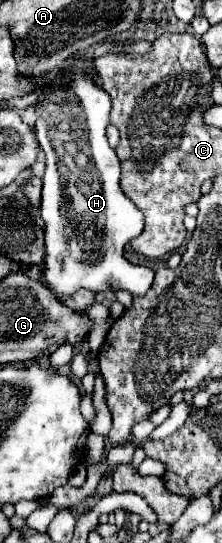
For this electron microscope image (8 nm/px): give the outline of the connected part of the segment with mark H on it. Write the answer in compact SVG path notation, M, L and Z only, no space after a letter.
M70 57L68 73L60 77L64 85L52 85L46 93L40 95L36 105L36 137L46 153L46 171L44 171L44 189L40 215L46 221L46 249L48 257L44 259L44 283L54 291L58 299L72 295L78 289L88 291L106 291L106 289L124 289L132 295L146 295L154 283L154 271L140 265L130 265L124 257L124 245L138 237L144 227L142 211L122 193L120 189L120 159L114 149L108 145L106 127L110 123L110 99L84 71L86 59Z

